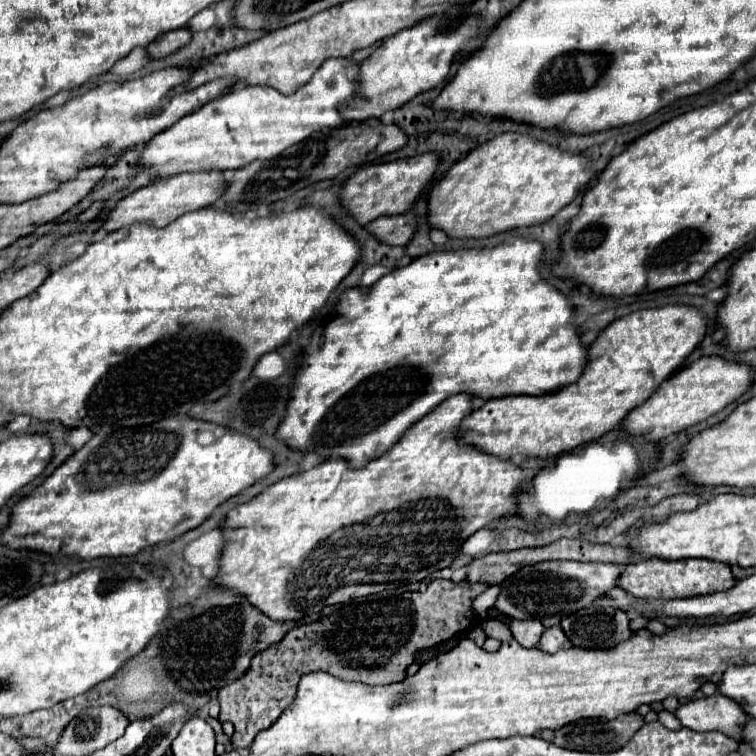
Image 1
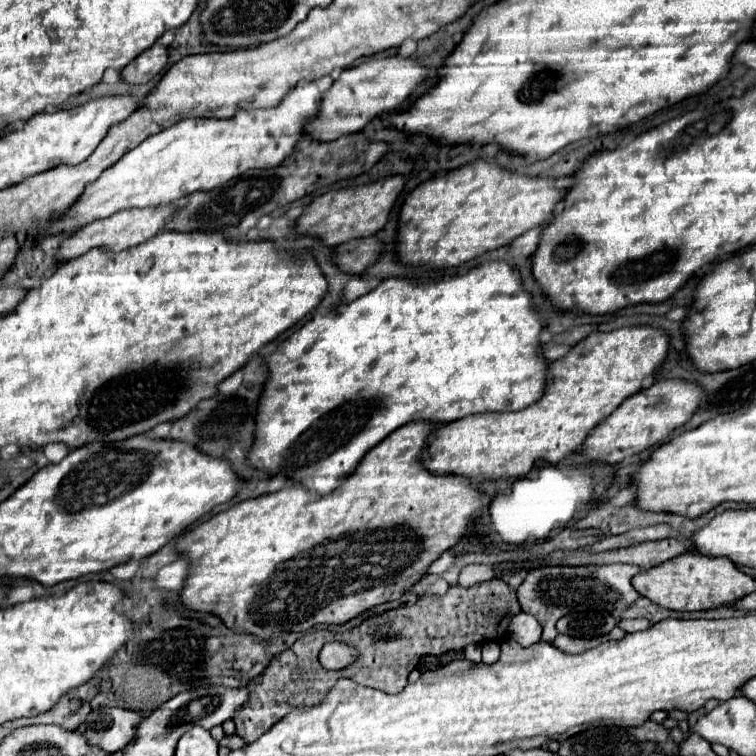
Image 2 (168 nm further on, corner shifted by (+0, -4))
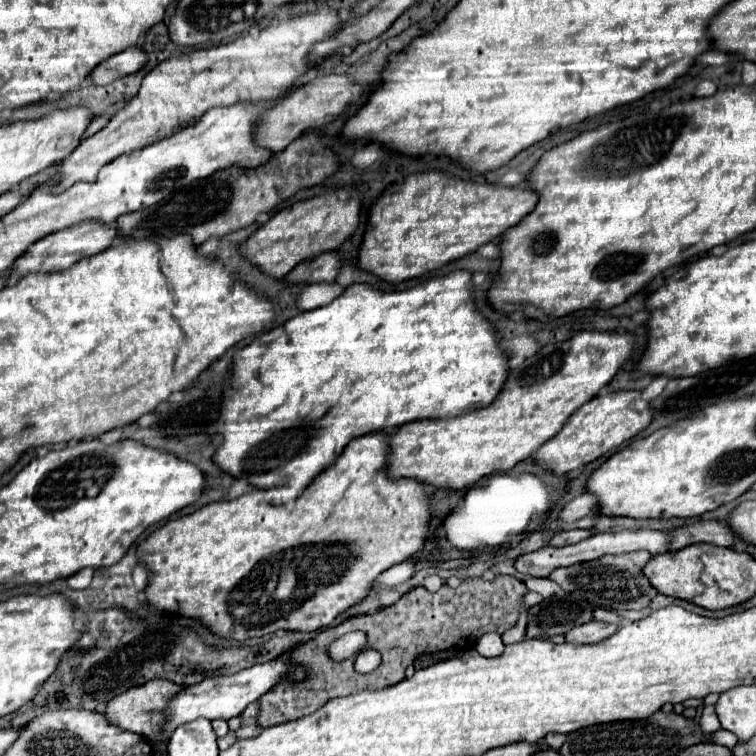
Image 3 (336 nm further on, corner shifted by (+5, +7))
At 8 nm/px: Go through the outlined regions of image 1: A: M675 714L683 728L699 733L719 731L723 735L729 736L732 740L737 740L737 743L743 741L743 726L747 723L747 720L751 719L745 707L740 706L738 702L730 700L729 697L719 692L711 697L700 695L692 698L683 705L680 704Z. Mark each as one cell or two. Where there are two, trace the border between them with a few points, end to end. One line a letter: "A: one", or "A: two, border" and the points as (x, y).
A: one

